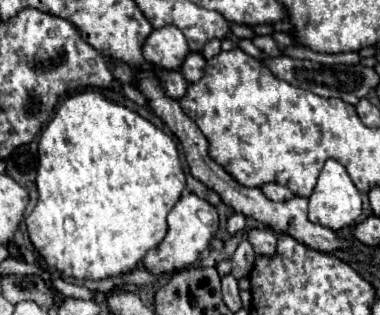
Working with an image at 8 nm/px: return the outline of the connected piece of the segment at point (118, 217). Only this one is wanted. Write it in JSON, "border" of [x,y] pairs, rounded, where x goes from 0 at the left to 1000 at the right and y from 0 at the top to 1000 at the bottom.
{"border":[[[218,286],[179,305],[105,432],[100,470],[100,648],[68,692],[74,743],[132,851],[205,883],[268,889],[353,857],[437,737],[437,686],[489,590],[458,444],[353,349],[284,317],[263,292]]]}

